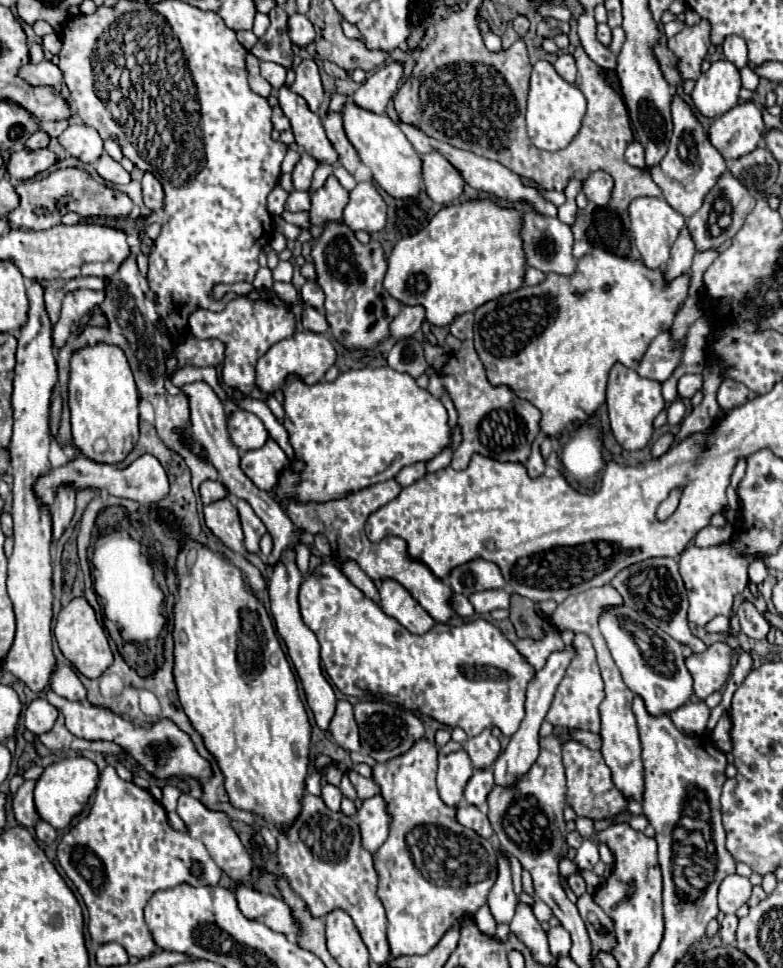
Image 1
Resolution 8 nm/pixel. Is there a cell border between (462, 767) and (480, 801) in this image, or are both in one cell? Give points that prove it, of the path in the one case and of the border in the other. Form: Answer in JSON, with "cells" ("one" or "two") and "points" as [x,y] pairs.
{"cells":"two","points":[[464,802],[464,788],[466,787],[468,780],[470,780],[470,778],[472,777],[472,774],[474,773],[475,769]]}

